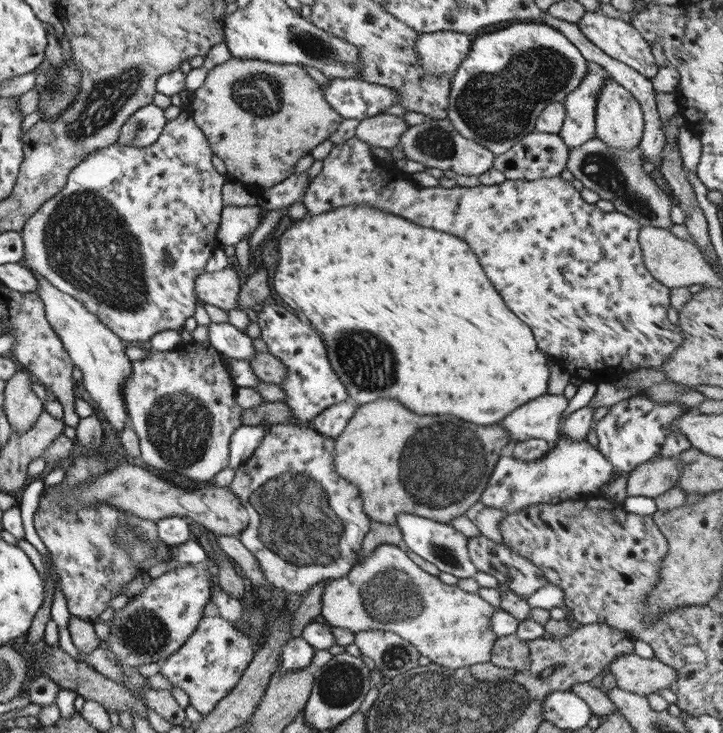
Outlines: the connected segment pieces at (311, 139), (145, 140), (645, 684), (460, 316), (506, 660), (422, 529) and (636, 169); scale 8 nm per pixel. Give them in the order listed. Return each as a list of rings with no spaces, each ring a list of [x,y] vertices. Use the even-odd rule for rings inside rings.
[[[234,57],[215,66],[202,86],[190,93],[188,110],[192,120],[206,135],[213,154],[224,161],[229,178],[246,185],[260,186],[264,190],[294,174],[294,165],[310,155],[316,145],[328,140],[344,120],[324,100],[318,82],[300,65]]]
[[[152,103],[139,108],[122,125],[119,139],[121,145],[145,147],[154,144],[167,124],[165,109]]]
[[[634,652],[616,657],[608,670],[617,680],[617,687],[647,697],[662,688],[670,688],[677,670],[653,658],[642,658]]]
[[[351,204],[295,220],[278,240],[277,251],[277,263],[270,277],[272,288],[280,296],[281,302],[286,302],[292,310],[304,314],[306,320],[314,324],[314,329],[324,337],[330,367],[348,395],[359,405],[390,398],[418,414],[452,414],[466,422],[486,426],[500,423],[526,402],[548,394],[550,372],[546,354],[538,349],[530,328],[507,307],[502,295],[482,268],[477,254],[459,236],[420,226],[370,205]]]
[[[516,633],[498,637],[491,652],[491,663],[500,668],[512,667],[514,670],[526,672],[531,665],[527,642]]]
[[[402,513],[397,516],[397,525],[403,536],[403,544],[414,554],[418,554],[435,564],[442,572],[460,578],[472,578],[479,570],[472,562],[467,549],[468,538],[452,525],[436,522],[415,514]]]
[[[594,137],[582,146],[569,151],[567,168],[572,172],[575,178],[582,182],[583,186],[596,191],[602,200],[608,200],[614,204],[614,210],[621,212],[630,218],[636,220],[641,226],[655,226],[656,228],[668,229],[672,225],[670,220],[670,211],[673,206],[671,197],[660,186],[656,185],[652,177],[644,171],[644,158],[641,144],[634,147],[631,151],[626,149],[614,148],[603,143],[599,138]]]

